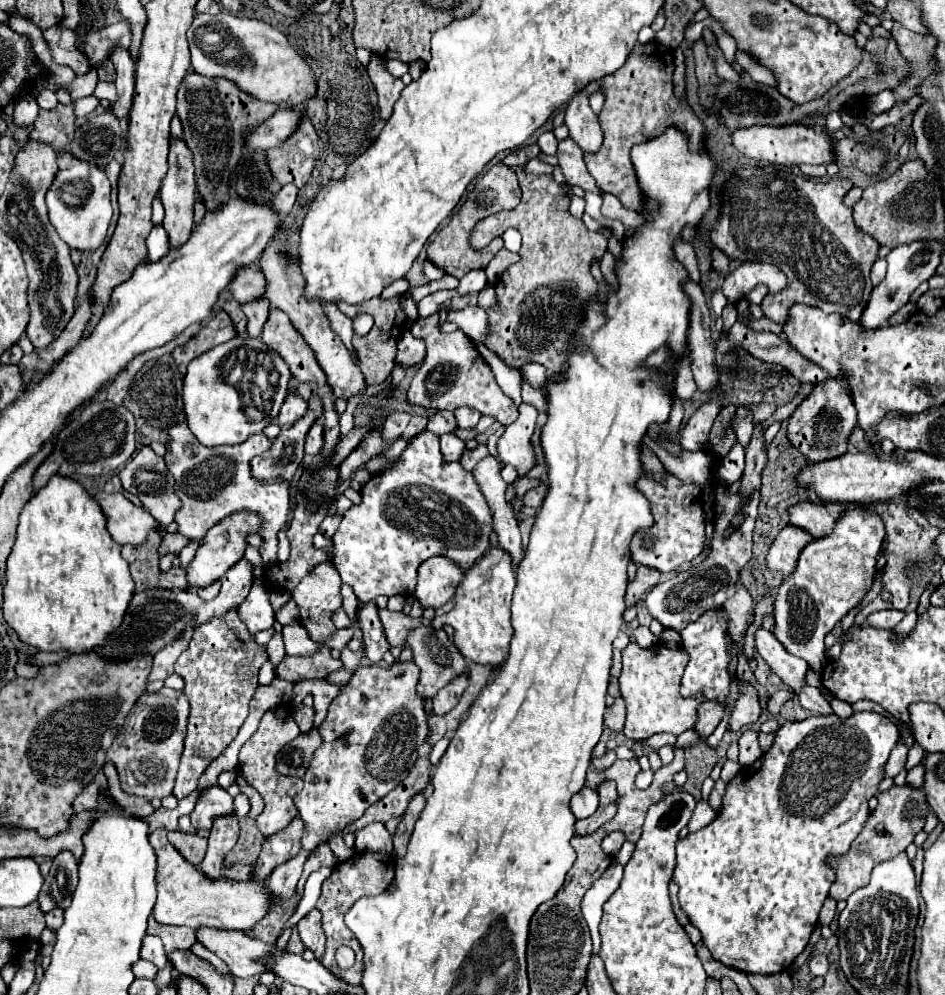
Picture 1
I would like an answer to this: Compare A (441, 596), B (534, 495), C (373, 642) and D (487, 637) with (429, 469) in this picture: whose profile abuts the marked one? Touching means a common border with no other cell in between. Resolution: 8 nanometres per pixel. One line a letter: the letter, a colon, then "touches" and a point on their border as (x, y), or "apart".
A: touches (429, 559)
B: apart
C: touches (366, 601)
D: touches (478, 558)

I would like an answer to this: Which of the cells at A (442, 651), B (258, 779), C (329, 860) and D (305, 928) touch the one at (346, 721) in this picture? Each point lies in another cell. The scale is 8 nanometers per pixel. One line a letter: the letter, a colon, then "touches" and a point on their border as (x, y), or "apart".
A: touches (418, 680)
B: touches (295, 795)
C: touches (304, 862)
D: apart

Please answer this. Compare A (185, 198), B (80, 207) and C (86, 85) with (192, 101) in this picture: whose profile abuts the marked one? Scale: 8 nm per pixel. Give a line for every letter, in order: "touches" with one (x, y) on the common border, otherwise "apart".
A: touches (193, 163)
B: apart
C: apart

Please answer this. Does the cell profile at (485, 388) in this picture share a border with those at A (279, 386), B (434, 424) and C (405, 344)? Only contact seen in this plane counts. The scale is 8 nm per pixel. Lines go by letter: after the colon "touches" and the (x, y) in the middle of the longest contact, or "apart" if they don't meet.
A: apart
B: touches (444, 409)
C: touches (421, 340)

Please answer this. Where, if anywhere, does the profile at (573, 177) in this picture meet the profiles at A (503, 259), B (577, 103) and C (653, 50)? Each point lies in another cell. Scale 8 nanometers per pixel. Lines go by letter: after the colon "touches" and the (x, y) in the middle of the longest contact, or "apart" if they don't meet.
A: apart
B: touches (576, 143)
C: touches (589, 173)

